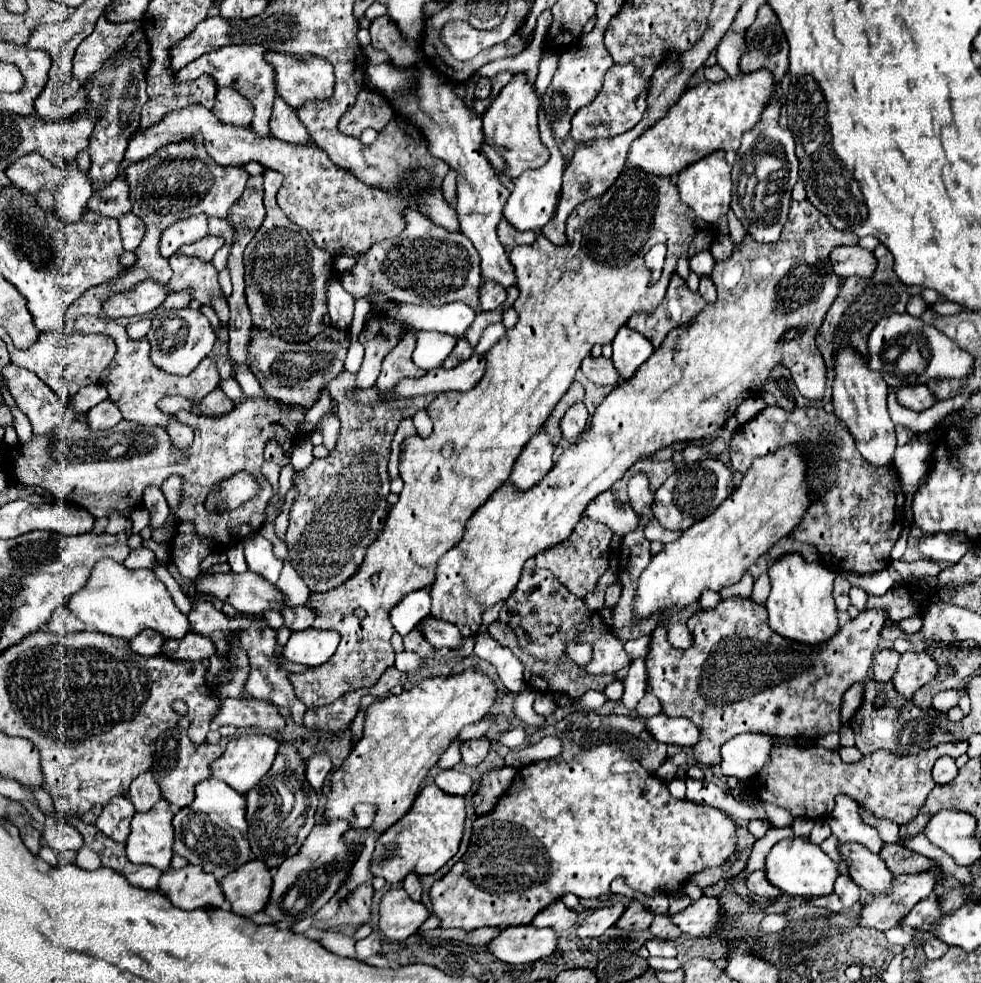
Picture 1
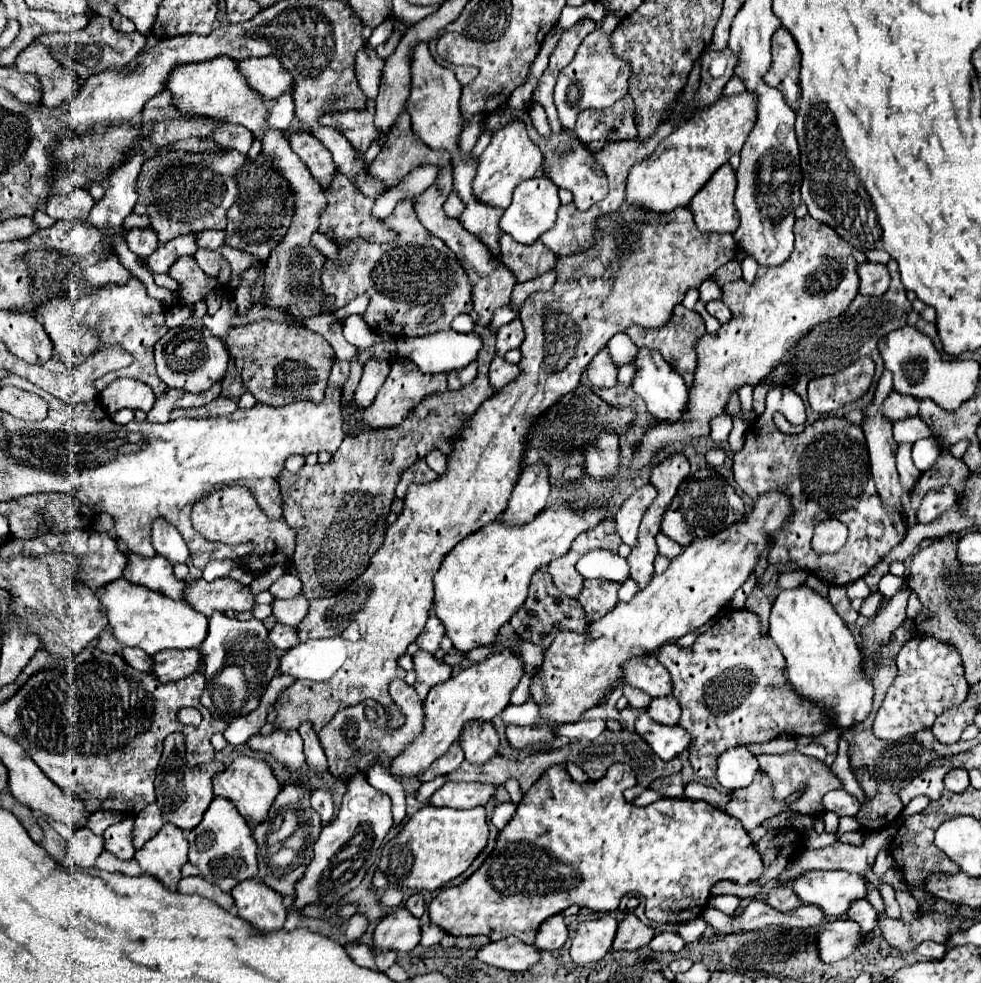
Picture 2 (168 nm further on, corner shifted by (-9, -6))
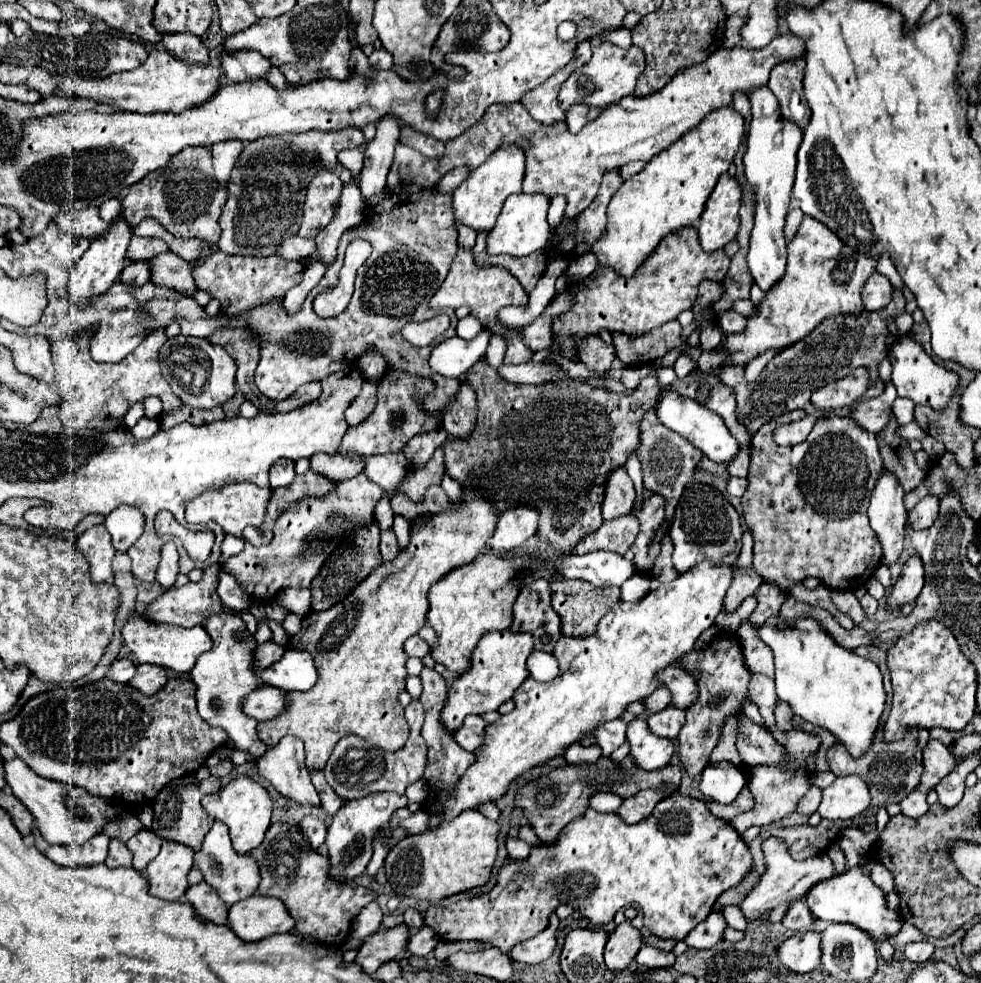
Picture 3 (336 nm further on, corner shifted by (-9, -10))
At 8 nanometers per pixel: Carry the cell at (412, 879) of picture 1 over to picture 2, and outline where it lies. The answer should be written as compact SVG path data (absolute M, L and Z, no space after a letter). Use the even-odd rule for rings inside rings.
M416 893L416 895L412 895L412 897L404 903L404 907L406 907L410 913L414 913L414 917L422 917L422 915L424 915L424 897L422 897L420 893Z

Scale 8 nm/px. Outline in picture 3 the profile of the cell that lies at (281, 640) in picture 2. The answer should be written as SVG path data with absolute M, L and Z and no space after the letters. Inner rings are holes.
M266 641L260 645L260 649L256 651L256 667L262 667L266 669L268 665L276 663L282 655L284 655L286 647L284 645L278 645L276 641Z

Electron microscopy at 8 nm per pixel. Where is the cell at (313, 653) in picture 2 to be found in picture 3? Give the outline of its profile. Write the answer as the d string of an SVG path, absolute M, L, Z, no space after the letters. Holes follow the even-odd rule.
M286 649L284 657L260 673L264 685L282 691L308 691L318 681L318 669L308 651Z

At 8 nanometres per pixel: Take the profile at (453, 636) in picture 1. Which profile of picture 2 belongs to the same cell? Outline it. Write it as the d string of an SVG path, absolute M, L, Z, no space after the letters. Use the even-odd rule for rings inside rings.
M432 613L426 627L422 629L422 633L416 637L416 645L422 651L428 653L436 653L440 649L440 639L444 637L444 625L438 621L438 617Z

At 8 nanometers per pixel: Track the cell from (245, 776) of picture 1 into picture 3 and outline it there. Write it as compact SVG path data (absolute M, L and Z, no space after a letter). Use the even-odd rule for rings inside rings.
M238 775L226 787L222 787L218 793L204 795L202 803L204 803L204 811L208 813L208 817L212 817L216 821L224 821L228 825L232 845L238 853L248 853L264 841L264 835L270 827L274 803L272 803L270 793L260 783L252 781L248 775Z

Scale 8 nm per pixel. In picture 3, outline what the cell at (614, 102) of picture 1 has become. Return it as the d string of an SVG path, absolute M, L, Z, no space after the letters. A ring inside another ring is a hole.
M574 105L566 111L566 125L570 133L578 133L586 123L594 121L602 113L600 107L588 107L588 105Z

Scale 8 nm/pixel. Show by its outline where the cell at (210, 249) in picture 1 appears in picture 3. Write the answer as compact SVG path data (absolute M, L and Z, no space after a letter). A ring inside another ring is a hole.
M214 251L206 261L200 261L194 269L194 281L198 289L210 293L210 297L218 299L222 303L222 311L226 315L240 315L244 311L250 311L258 305L264 305L268 301L276 301L280 295L292 289L300 283L304 273L304 265L298 261L288 261L280 255L272 257L240 257L240 255L228 255L222 251Z

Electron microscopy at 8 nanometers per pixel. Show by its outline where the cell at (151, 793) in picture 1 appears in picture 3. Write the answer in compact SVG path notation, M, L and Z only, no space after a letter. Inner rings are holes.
M142 829L140 833L136 833L132 839L126 841L128 849L132 851L134 855L134 863L132 867L134 869L144 869L148 865L148 861L152 861L158 851L160 851L160 845L162 845L162 839L150 831L150 829Z

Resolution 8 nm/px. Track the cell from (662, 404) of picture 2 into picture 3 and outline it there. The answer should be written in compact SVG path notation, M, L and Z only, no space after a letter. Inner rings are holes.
M664 391L658 399L658 407L656 407L656 415L662 421L662 425L666 425L668 429L680 433L682 437L686 437L694 447L698 447L704 455L708 455L712 461L716 463L726 463L732 461L734 455L738 453L738 443L732 437L732 433L728 431L728 427L724 425L724 419L708 409L704 409L700 403L682 397L680 393L674 391Z

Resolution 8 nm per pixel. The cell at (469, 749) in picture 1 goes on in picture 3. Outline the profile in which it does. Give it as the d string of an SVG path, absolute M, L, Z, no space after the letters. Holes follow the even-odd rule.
M468 715L464 725L454 733L454 741L466 751L478 751L484 743L486 735L486 721L478 715Z

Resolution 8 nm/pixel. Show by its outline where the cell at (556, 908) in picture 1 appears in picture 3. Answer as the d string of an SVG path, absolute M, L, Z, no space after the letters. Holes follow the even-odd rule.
M552 915L550 925L542 933L538 933L536 937L516 945L516 949L510 951L510 957L516 963L528 963L528 965L536 965L536 963L546 961L552 955L552 951L556 949L558 929L560 929L560 919L556 915Z

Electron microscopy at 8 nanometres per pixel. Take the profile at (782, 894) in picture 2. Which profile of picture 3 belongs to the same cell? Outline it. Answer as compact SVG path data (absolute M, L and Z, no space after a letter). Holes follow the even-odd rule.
M794 901L790 905L790 909L786 911L782 925L790 931L808 931L812 921L814 921L814 917L812 917L810 909L804 905L804 901Z

